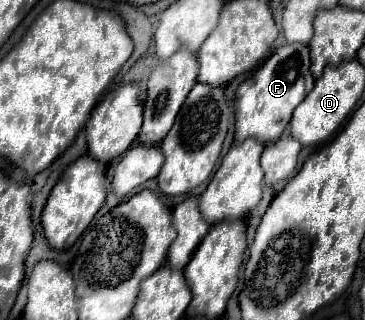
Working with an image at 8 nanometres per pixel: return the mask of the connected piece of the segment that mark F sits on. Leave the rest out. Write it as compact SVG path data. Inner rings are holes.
M285 44L273 52L239 88L235 102L235 144L245 138L259 138L261 142L273 142L281 136L291 120L293 110L303 102L313 88L313 76L309 72L309 48L305 44Z

